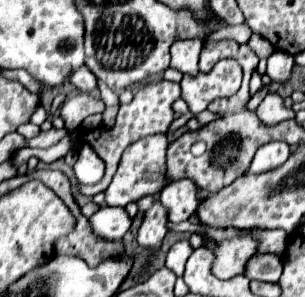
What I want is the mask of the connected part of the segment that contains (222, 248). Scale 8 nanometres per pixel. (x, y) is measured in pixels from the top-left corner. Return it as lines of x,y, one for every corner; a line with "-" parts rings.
248,234
232,238
232,240
222,240
218,242
218,248
214,254
216,254
216,260
214,260
212,272
218,278
228,280
244,272
246,260
256,254
256,240

